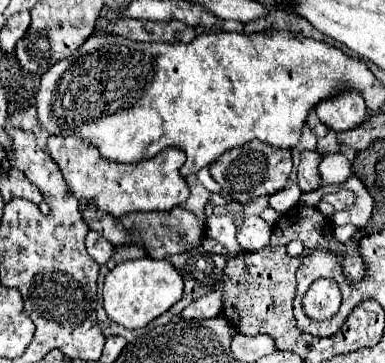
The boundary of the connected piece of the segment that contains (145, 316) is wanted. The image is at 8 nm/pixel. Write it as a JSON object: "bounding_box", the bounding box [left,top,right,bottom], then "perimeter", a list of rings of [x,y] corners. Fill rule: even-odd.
{"bounding_box":[103,259,183,329],"perimeter":[[[135,259],[115,265],[105,277],[103,307],[107,315],[127,329],[141,329],[155,317],[169,311],[183,297],[183,279],[179,271],[165,259]]]}

